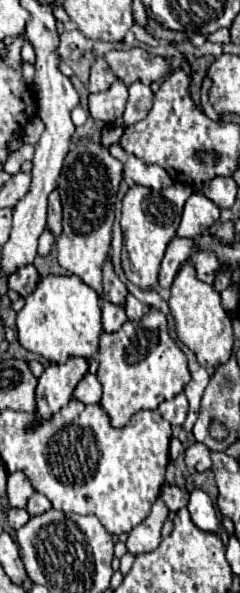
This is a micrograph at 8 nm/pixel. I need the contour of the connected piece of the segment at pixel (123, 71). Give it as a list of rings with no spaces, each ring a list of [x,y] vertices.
[[[141,48],[111,50],[105,54],[105,60],[125,86],[131,86],[135,80],[151,84],[169,72],[169,66],[161,56],[151,56]]]

